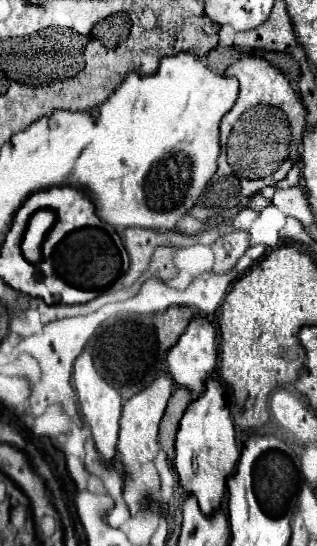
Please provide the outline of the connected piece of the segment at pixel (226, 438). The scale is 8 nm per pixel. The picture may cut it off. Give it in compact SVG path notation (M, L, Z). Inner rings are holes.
M210 378L204 394L190 404L180 420L174 458L174 470L180 478L180 486L186 494L196 496L202 514L212 516L222 506L222 500L226 498L226 482L234 474L238 458L240 450L236 446L232 414L226 404L226 390L218 380Z

